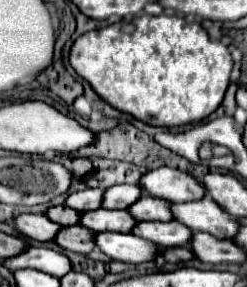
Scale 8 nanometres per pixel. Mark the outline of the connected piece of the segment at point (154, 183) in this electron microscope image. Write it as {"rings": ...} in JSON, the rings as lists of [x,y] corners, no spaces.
{"rings":[[[157,168],[139,180],[139,186],[155,198],[165,198],[167,202],[191,202],[205,196],[203,186],[191,174],[175,168]]]}

